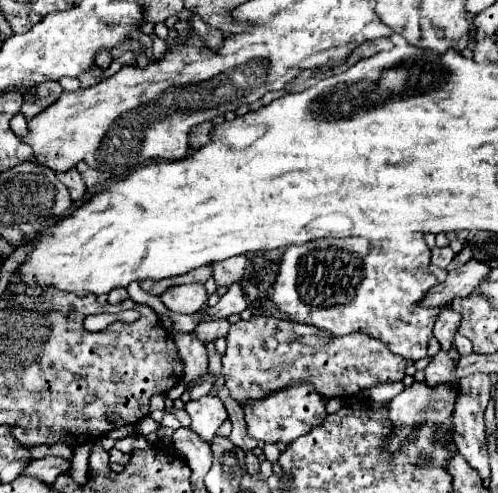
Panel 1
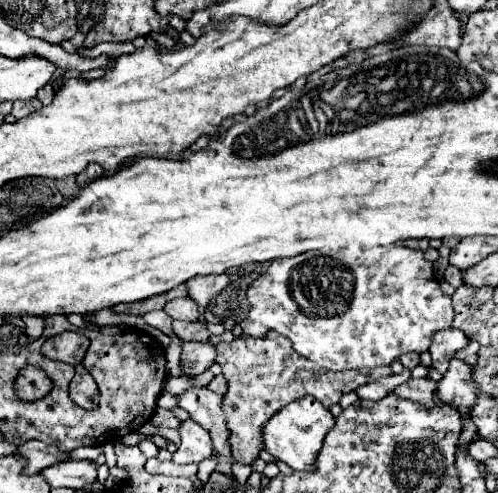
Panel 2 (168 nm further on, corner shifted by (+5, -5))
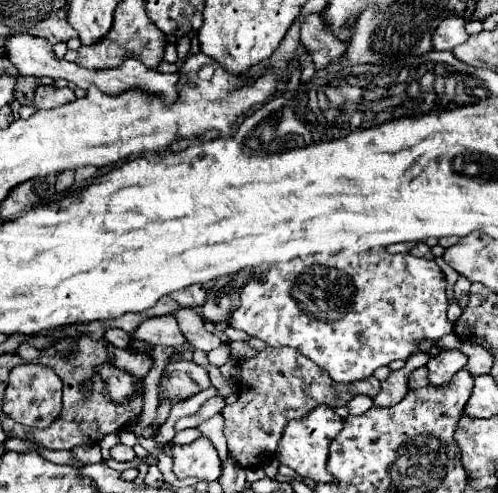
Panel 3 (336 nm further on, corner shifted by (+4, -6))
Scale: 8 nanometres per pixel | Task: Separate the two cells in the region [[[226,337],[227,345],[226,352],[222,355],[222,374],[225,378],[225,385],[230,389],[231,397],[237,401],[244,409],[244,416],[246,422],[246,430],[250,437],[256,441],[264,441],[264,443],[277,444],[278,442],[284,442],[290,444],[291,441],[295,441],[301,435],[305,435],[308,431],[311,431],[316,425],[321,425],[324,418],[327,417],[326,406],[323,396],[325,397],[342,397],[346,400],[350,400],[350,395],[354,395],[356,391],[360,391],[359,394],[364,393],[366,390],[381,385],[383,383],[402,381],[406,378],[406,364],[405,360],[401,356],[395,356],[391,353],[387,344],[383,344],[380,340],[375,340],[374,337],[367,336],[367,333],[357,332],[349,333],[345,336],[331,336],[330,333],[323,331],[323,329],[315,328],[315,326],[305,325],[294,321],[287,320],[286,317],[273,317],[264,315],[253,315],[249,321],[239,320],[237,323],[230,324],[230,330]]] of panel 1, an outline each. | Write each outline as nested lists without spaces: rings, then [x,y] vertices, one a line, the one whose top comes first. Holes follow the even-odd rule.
[[[253,315],[249,321],[239,320],[230,324],[226,337],[226,352],[222,355],[222,374],[225,385],[230,389],[231,397],[240,405],[252,403],[269,396],[269,393],[278,392],[280,389],[289,388],[297,382],[306,382],[314,386],[316,392],[325,397],[342,397],[350,400],[350,395],[356,391],[359,394],[383,383],[402,381],[406,378],[406,364],[401,356],[391,353],[387,344],[383,344],[367,333],[349,333],[345,336],[331,336],[330,333],[315,326],[305,325],[287,320],[286,317],[273,317]]]
[[[297,382],[289,385],[289,388],[269,393],[269,396],[262,397],[261,400],[241,404],[244,409],[247,433],[256,441],[264,441],[266,444],[277,444],[280,441],[290,444],[316,425],[321,425],[327,417],[328,413],[322,398],[323,396],[316,392],[314,386],[306,382]]]

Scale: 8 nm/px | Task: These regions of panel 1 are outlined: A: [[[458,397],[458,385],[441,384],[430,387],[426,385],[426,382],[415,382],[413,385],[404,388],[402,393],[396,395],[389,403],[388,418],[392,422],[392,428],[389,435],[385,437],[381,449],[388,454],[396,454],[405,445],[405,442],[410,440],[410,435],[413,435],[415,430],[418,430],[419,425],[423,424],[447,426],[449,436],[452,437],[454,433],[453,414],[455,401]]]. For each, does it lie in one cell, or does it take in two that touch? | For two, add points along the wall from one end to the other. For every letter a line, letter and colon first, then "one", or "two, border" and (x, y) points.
A: one

